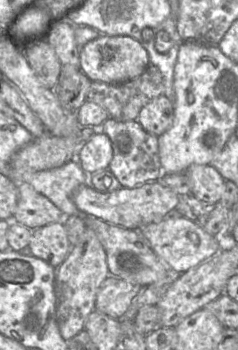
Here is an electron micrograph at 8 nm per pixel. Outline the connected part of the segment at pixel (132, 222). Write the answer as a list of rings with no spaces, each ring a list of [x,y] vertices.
[[[147,182],[135,188],[120,187],[113,192],[100,192],[88,185],[78,187],[73,200],[76,207],[110,224],[126,229],[140,230],[142,227],[157,223],[171,214],[178,202],[179,195],[160,182]]]

